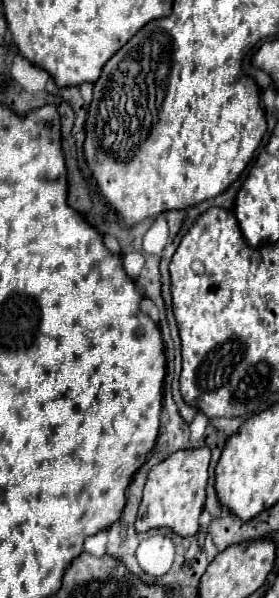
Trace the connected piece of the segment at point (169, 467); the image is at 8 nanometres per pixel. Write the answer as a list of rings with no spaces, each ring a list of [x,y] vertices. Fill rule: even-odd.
[[[199,447],[199,449],[185,449],[181,453],[173,453],[173,457],[167,457],[159,465],[155,465],[149,471],[143,501],[139,507],[139,515],[135,521],[137,531],[149,531],[149,529],[161,529],[169,527],[177,535],[195,535],[199,531],[199,515],[203,511],[205,503],[205,489],[207,489],[207,467],[211,459],[211,449]]]

